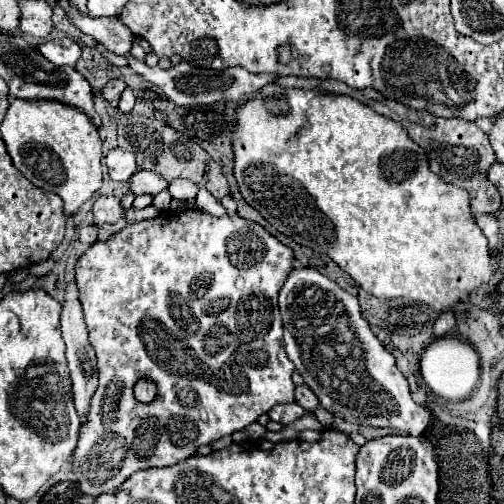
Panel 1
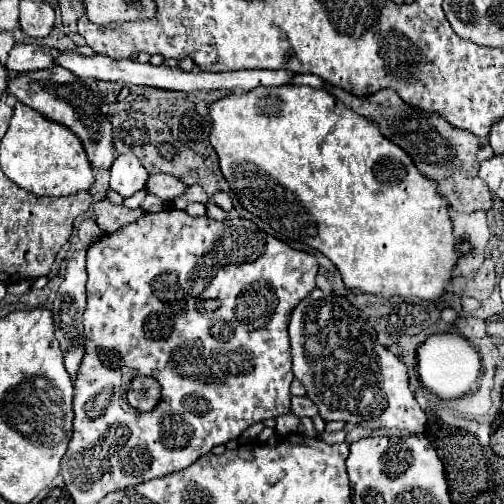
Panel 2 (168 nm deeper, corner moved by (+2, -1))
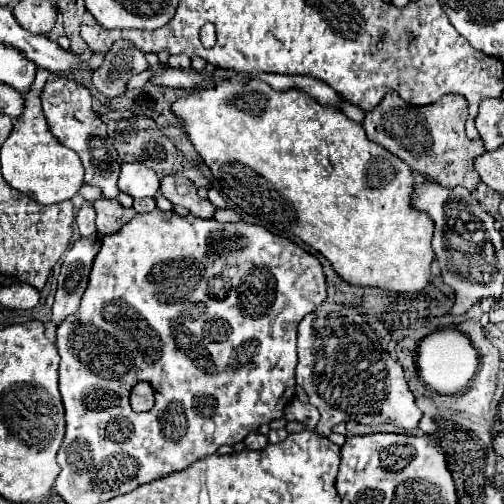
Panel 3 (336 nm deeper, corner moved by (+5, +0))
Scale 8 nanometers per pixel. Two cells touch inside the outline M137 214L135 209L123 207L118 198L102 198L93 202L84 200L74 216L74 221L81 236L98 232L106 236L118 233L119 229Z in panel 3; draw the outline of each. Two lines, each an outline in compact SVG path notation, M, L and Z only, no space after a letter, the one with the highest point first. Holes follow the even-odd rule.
M118 198L97 199L92 204L96 212L95 226L97 232L102 236L118 233L123 225L127 224L138 214L133 208L123 207Z
M83 201L81 208L77 211L74 216L76 221L79 234L81 236L88 236L92 233L98 233L95 226L96 212L93 208L92 201Z

